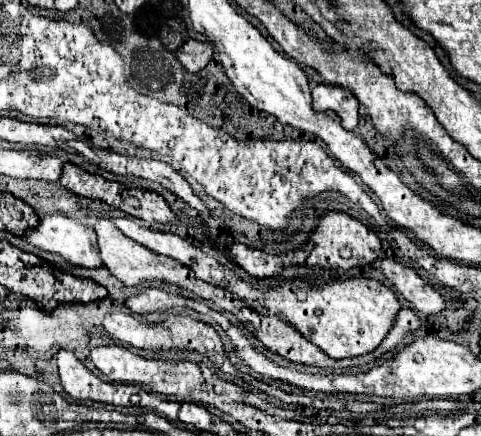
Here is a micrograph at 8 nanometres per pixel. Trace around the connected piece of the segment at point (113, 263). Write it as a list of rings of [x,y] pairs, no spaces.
[[[100,218],[96,222],[96,234],[98,234],[98,246],[100,246],[100,256],[106,264],[106,268],[118,278],[122,280],[126,286],[142,286],[142,284],[152,284],[152,282],[166,282],[166,284],[174,284],[178,288],[184,288],[184,290],[190,290],[194,292],[198,298],[202,300],[210,300],[218,306],[218,310],[224,310],[224,312],[232,312],[232,314],[238,314],[238,310],[244,308],[242,300],[238,300],[234,294],[222,290],[222,288],[212,288],[210,284],[206,282],[200,282],[192,276],[190,268],[182,268],[176,260],[170,260],[166,256],[154,256],[154,252],[150,252],[148,248],[136,244],[134,240],[126,238],[110,218]]]

